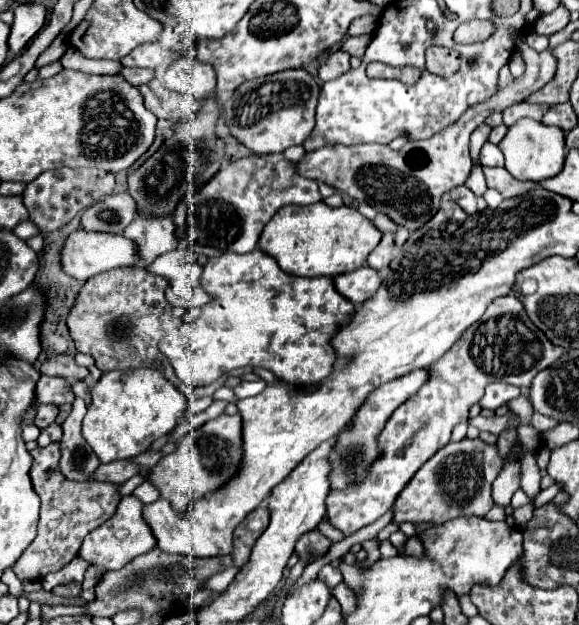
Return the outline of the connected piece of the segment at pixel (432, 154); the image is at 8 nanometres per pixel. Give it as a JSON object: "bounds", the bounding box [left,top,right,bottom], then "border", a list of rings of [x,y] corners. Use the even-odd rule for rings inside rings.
{"bounds":[296,42,558,230],"border":[[[518,42],[518,50],[524,56],[526,72],[516,78],[510,86],[498,90],[488,102],[466,110],[466,114],[446,130],[434,134],[428,140],[406,142],[400,150],[390,150],[384,144],[356,144],[356,146],[326,146],[314,152],[306,152],[296,164],[300,176],[324,182],[338,192],[352,196],[354,200],[370,204],[376,212],[386,214],[396,226],[406,226],[406,230],[418,230],[424,226],[440,208],[440,198],[444,192],[462,186],[470,178],[472,160],[468,154],[468,138],[492,112],[502,112],[518,102],[524,102],[532,92],[540,90],[550,78],[558,62],[554,62],[552,48],[536,52]]]}

